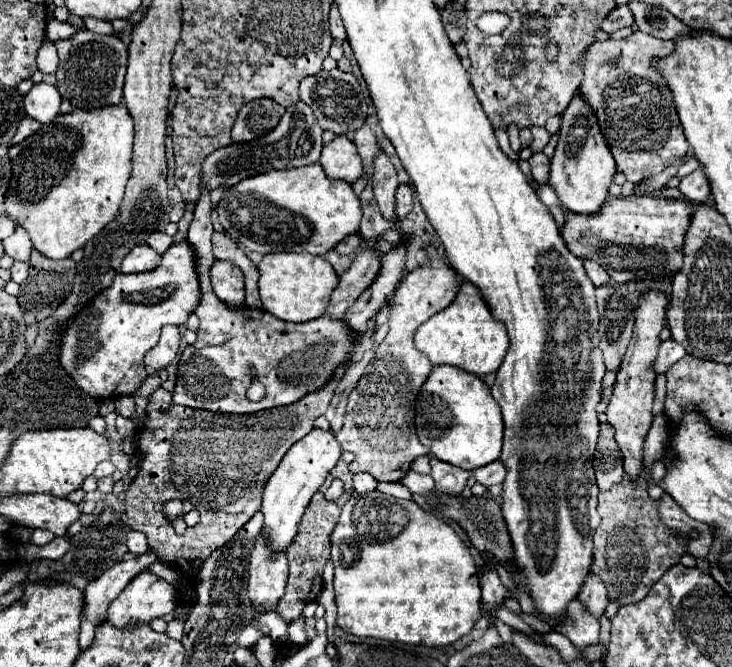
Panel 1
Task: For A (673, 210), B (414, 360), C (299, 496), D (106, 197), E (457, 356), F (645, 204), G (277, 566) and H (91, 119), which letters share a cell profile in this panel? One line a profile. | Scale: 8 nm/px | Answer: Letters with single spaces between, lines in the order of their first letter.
A F
B
C
D H
E
G

